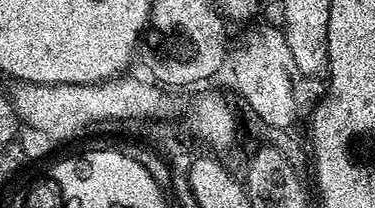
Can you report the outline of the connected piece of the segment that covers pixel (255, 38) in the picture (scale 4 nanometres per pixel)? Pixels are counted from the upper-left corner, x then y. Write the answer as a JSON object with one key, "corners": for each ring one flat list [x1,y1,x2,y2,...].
{"corners":[[260,22,251,25,229,45,217,81,234,90,243,100,245,107,263,118,270,126,293,127,298,116,300,100,306,95,312,102,322,99,327,83,321,77,306,77,300,74,296,58,288,47,285,31]]}

